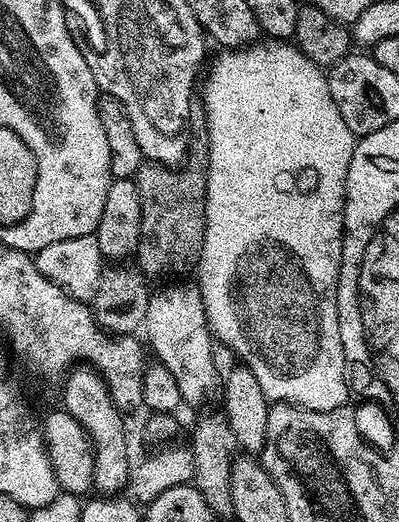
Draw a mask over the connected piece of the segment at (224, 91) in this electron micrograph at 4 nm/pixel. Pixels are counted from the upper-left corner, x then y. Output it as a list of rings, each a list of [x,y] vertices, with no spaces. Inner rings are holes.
[[[270,39],[263,43],[247,45],[240,49],[219,52],[214,62],[211,60],[210,74],[204,80],[209,88],[202,93],[201,103],[206,109],[206,135],[209,141],[209,165],[207,167],[206,230],[204,231],[202,253],[196,264],[198,278],[196,284],[203,297],[206,324],[209,325],[213,340],[219,346],[227,345],[238,356],[237,360],[247,365],[260,382],[267,401],[298,405],[327,413],[347,404],[352,397],[348,380],[344,343],[340,343],[340,319],[338,318],[338,276],[342,266],[342,228],[344,227],[344,207],[346,206],[346,180],[348,163],[352,163],[352,151],[356,136],[348,129],[340,117],[339,108],[329,91],[327,74],[323,66],[312,63],[302,54],[297,45]]]

